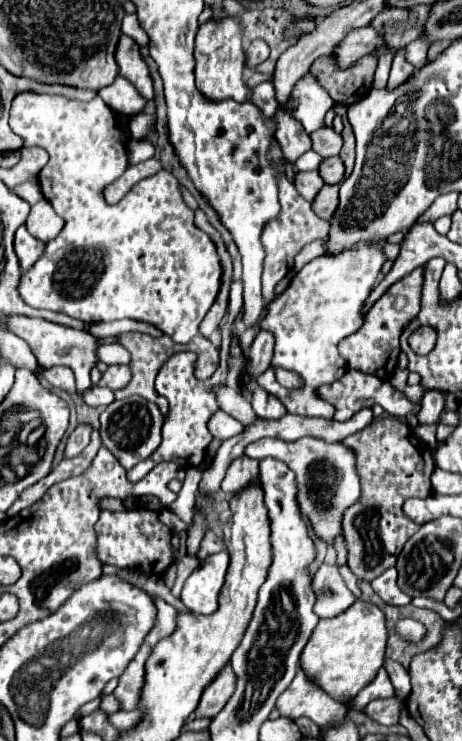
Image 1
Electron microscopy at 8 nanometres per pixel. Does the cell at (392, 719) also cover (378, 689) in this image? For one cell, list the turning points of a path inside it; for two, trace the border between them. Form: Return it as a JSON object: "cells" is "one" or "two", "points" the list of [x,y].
{"cells":"two","points":[[362,712],[372,701],[375,701],[376,699],[397,698]]}

